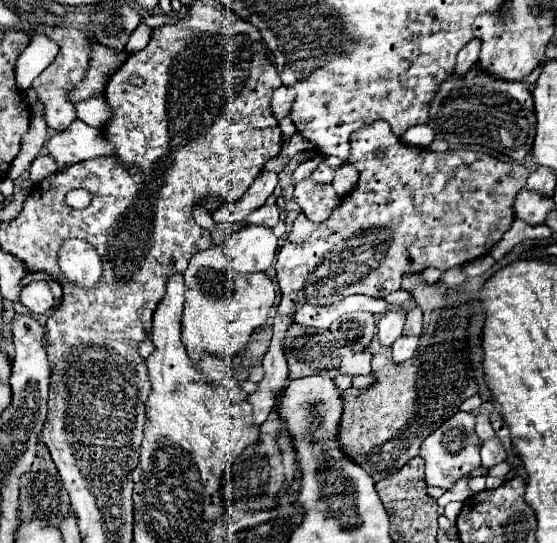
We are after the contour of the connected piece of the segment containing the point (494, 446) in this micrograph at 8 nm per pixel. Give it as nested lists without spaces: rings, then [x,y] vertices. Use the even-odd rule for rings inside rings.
[[[492,439],[492,441],[486,441],[482,443],[482,465],[484,467],[492,467],[496,463],[502,463],[506,459],[506,451],[500,443],[500,439]]]

